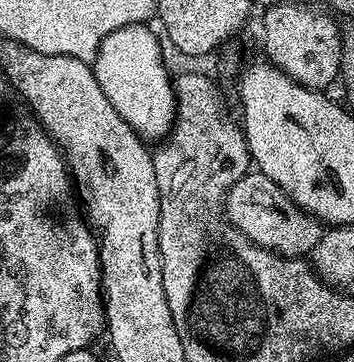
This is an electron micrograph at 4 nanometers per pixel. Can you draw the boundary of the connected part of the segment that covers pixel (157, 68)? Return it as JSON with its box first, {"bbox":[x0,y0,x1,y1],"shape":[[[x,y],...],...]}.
{"bbox":[93,24,175,140],"shape":[[[140,24],[109,32],[95,54],[93,69],[97,84],[101,84],[101,92],[105,92],[109,104],[121,112],[125,124],[135,129],[144,140],[162,140],[175,124],[175,88],[172,75],[167,75],[167,66],[163,63],[160,35],[155,35],[149,27]]]}

